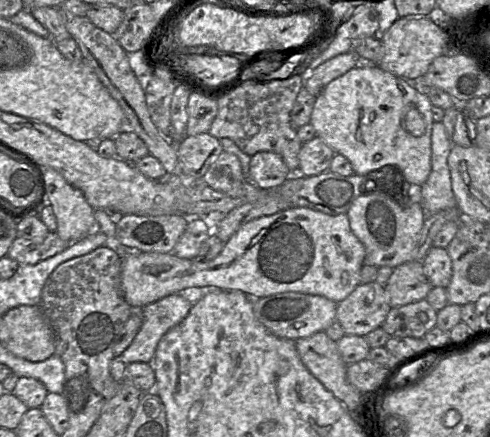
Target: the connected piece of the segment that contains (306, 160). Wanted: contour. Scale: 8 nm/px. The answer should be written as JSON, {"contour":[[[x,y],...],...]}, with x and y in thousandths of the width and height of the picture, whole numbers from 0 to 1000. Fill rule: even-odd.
{"contour":[[[653,314],[616,330],[610,348],[608,398],[645,403],[671,389],[684,348]]]}

